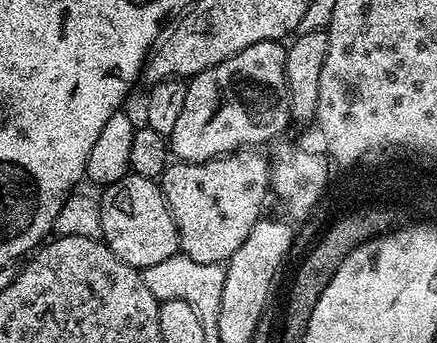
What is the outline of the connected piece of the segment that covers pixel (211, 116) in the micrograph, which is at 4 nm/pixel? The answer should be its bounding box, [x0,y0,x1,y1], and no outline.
[170,41,290,162]

